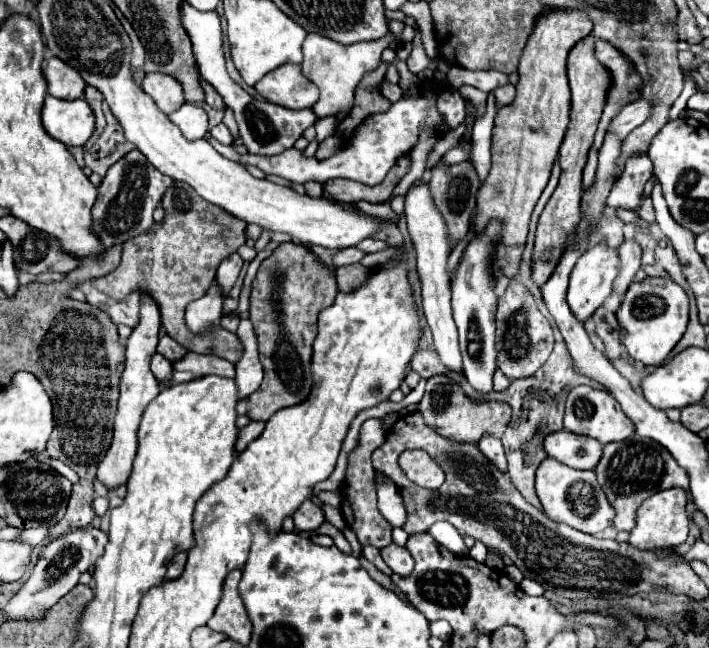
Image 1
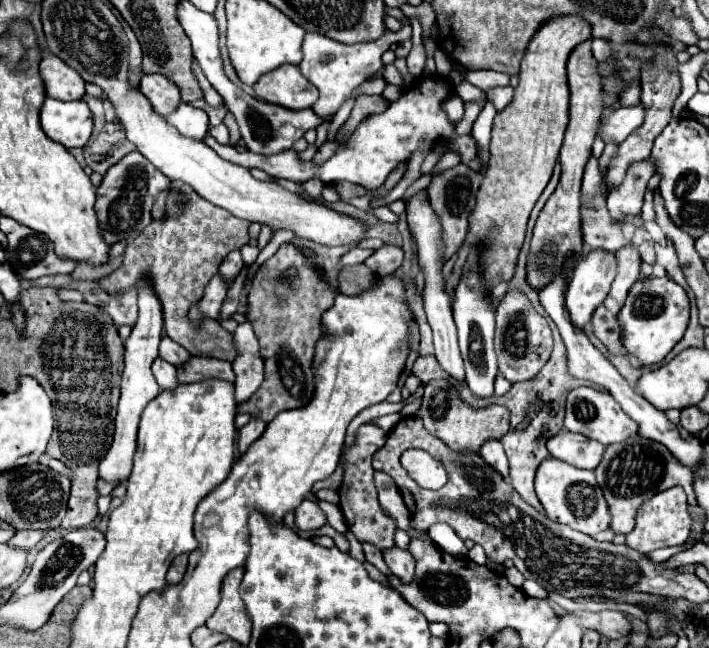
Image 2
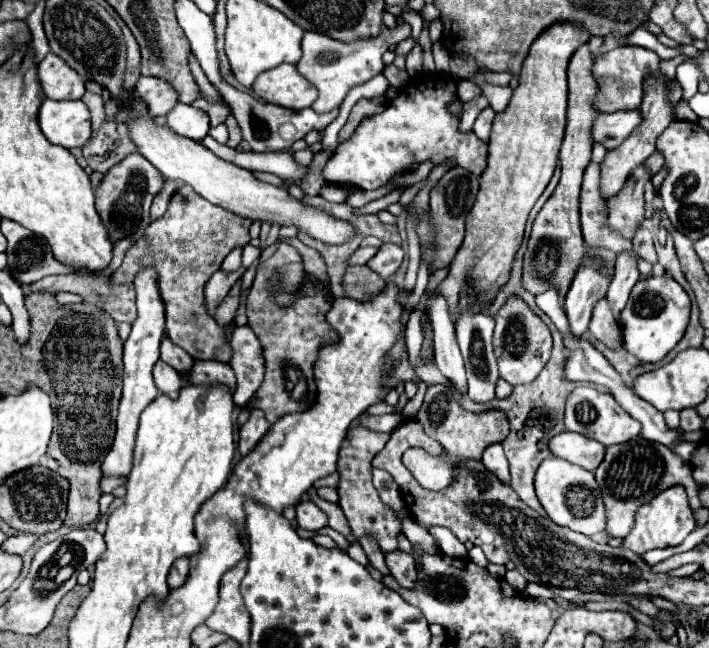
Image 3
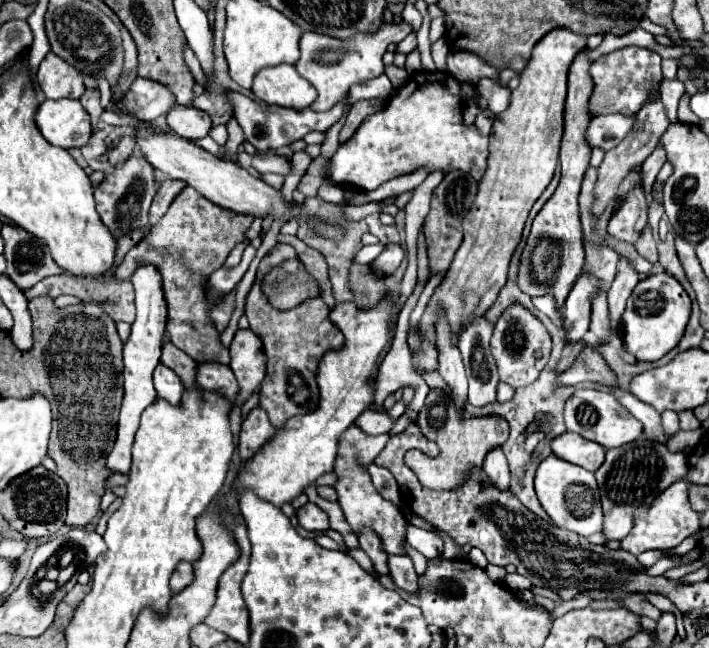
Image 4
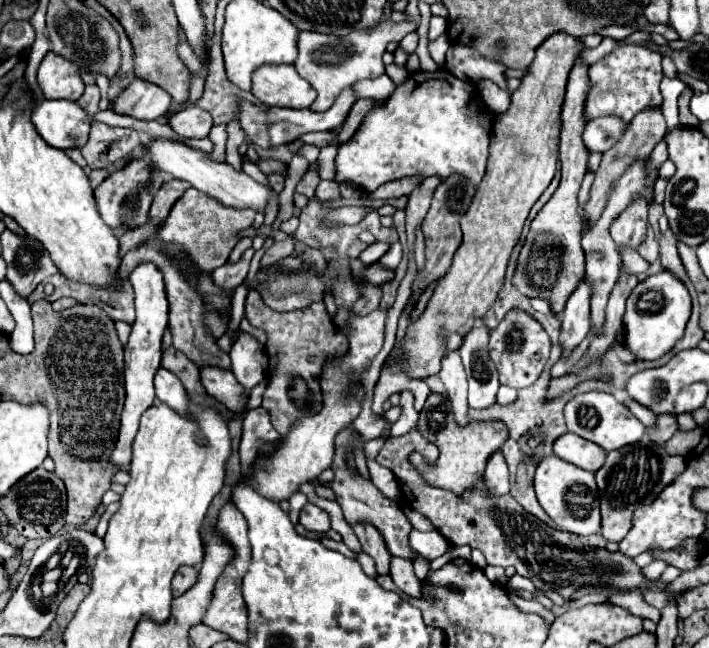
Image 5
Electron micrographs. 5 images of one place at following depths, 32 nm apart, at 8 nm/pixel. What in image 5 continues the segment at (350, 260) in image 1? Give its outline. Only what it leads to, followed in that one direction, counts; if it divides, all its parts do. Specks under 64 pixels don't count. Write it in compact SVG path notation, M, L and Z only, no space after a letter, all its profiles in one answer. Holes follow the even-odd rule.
M376 242L376 244L372 244L372 246L368 246L368 248L364 248L362 252L360 252L360 256L358 256L358 260L362 262L362 264L374 264L386 250L388 250L390 246L388 244L384 244L384 242Z

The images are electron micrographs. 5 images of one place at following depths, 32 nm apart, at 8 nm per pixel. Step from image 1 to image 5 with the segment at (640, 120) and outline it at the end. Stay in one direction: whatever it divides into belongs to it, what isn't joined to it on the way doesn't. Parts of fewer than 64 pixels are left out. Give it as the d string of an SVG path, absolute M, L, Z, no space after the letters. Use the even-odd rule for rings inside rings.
M616 116L590 120L584 130L584 144L590 152L606 152L620 142L628 126L630 124L624 124L624 120L616 120Z

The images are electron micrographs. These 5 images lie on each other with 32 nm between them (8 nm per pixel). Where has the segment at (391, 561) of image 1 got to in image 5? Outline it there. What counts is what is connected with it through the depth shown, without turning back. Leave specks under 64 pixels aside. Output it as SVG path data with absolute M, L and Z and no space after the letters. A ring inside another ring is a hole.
M392 556L392 564L390 564L390 576L394 580L394 584L410 594L410 596L420 596L420 580L416 578L414 574L414 568L412 568L412 560L404 560L404 558L398 558L398 556Z

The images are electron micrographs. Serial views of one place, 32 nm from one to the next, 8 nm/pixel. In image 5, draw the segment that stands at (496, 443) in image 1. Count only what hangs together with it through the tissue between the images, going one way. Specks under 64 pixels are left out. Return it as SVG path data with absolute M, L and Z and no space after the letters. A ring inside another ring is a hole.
M494 452L494 454L488 458L484 476L486 476L488 492L492 492L492 494L496 494L496 496L510 492L508 466L506 466L506 460L504 460L502 452Z

